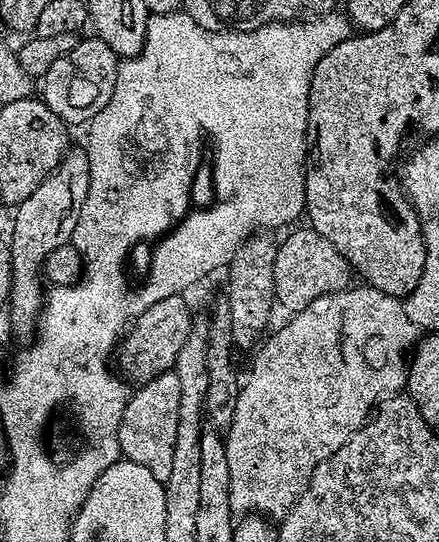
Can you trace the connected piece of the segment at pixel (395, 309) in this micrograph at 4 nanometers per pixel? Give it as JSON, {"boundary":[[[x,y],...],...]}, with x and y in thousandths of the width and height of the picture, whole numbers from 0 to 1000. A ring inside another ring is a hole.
{"boundary":[[[818,528],[706,555],[697,570],[658,587],[665,590],[649,603],[622,609],[590,635],[565,699],[560,692],[549,705],[542,747],[533,747],[528,784],[510,810],[524,863],[524,939],[540,952],[590,946],[645,961],[702,899],[715,865],[829,788],[868,738],[927,708],[934,649],[952,631],[952,607],[925,585],[913,554],[850,530]]]}

